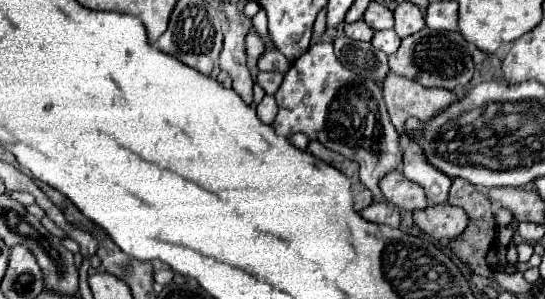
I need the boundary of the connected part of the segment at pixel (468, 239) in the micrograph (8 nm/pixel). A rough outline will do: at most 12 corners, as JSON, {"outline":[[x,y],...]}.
{"outline":[[454,179],[448,203],[470,219],[450,249],[476,275],[484,259],[496,225],[490,199],[466,179]]}

